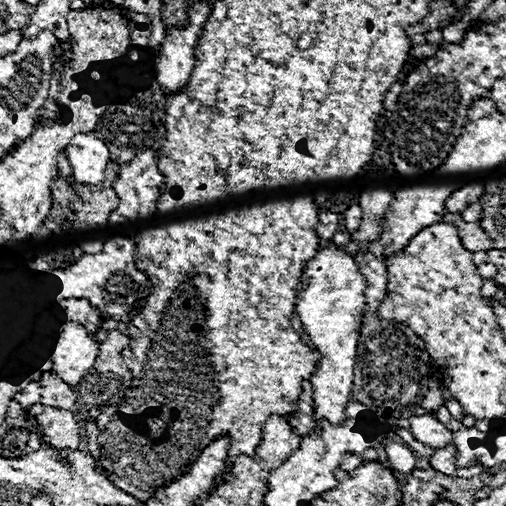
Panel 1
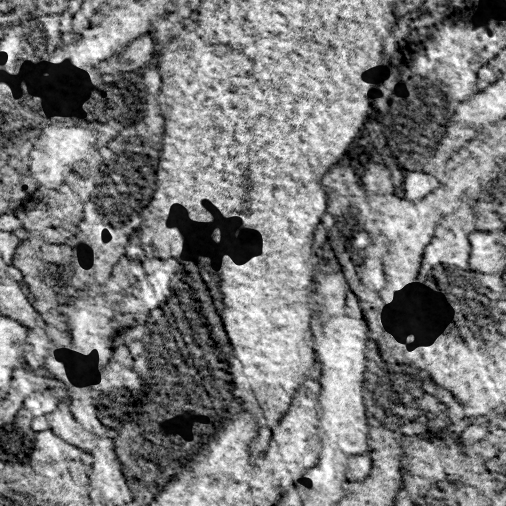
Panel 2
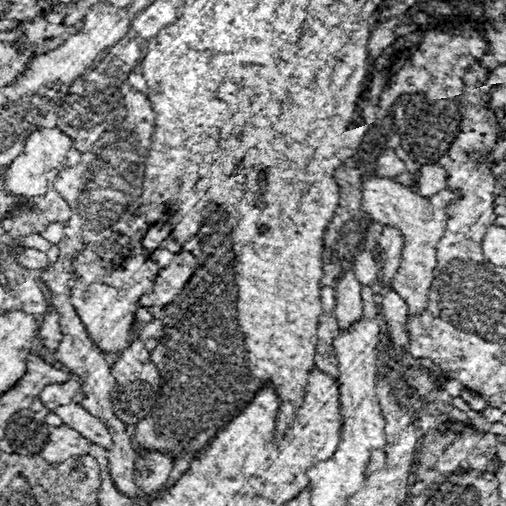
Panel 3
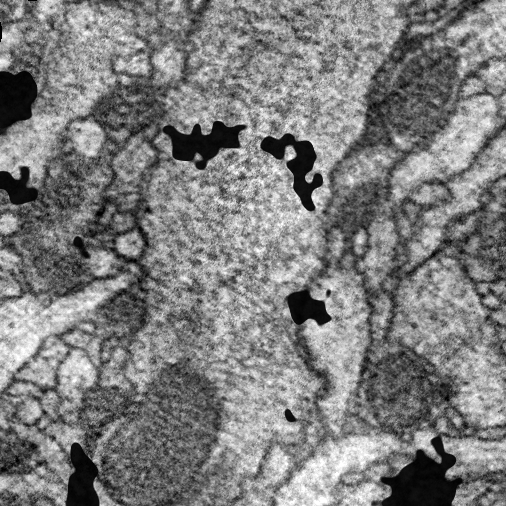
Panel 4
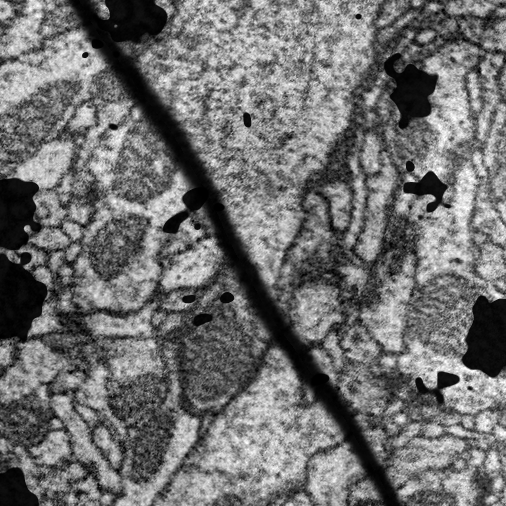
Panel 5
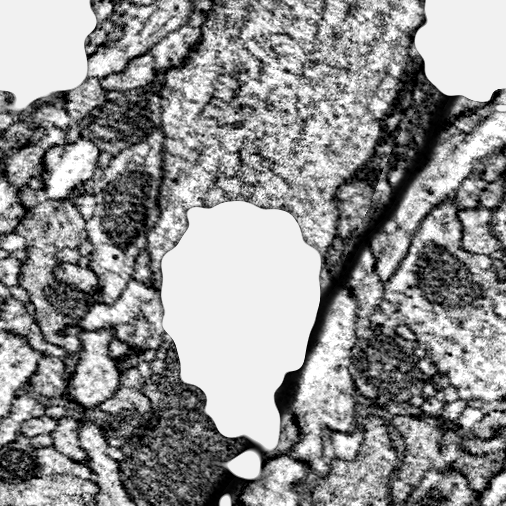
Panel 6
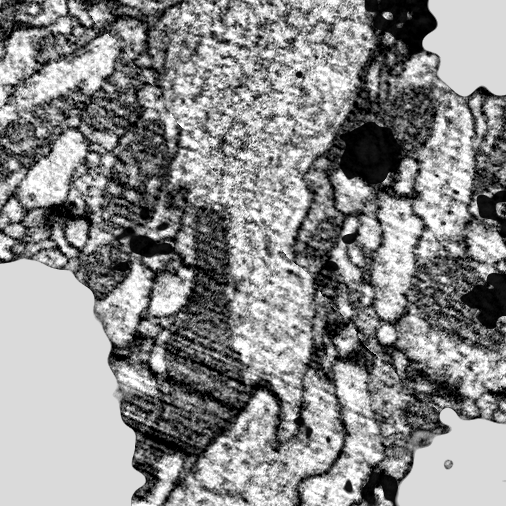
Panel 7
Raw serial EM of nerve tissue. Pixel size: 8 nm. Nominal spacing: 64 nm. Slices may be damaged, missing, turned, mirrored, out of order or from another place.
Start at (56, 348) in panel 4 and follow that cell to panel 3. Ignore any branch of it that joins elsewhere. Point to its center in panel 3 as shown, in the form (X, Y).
(50, 335)

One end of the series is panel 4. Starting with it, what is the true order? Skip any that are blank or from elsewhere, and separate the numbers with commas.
4, 1, 6, 2, 3, 7, 5

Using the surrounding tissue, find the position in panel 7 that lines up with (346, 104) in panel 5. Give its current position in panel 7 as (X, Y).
(349, 86)

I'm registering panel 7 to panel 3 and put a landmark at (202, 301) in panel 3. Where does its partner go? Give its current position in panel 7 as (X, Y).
(198, 317)

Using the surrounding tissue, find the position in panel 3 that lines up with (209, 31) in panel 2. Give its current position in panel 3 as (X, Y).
(195, 37)

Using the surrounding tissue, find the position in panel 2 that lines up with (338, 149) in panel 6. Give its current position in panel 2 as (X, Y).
(329, 127)

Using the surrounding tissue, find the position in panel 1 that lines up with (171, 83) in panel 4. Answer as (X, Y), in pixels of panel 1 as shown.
(175, 100)

